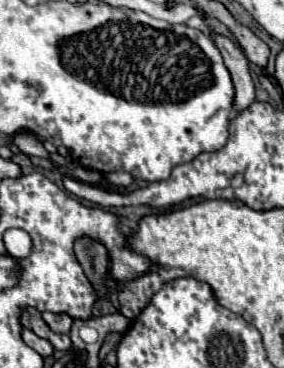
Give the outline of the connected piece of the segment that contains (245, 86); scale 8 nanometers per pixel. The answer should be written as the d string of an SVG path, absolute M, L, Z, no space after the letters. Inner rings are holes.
M210 30L210 38L216 44L216 48L220 50L224 64L228 66L230 74L232 74L232 82L236 88L236 98L234 98L234 110L240 112L244 108L248 108L254 102L254 80L250 76L250 68L248 68L248 58L242 52L242 48L228 36L222 36L214 30Z

